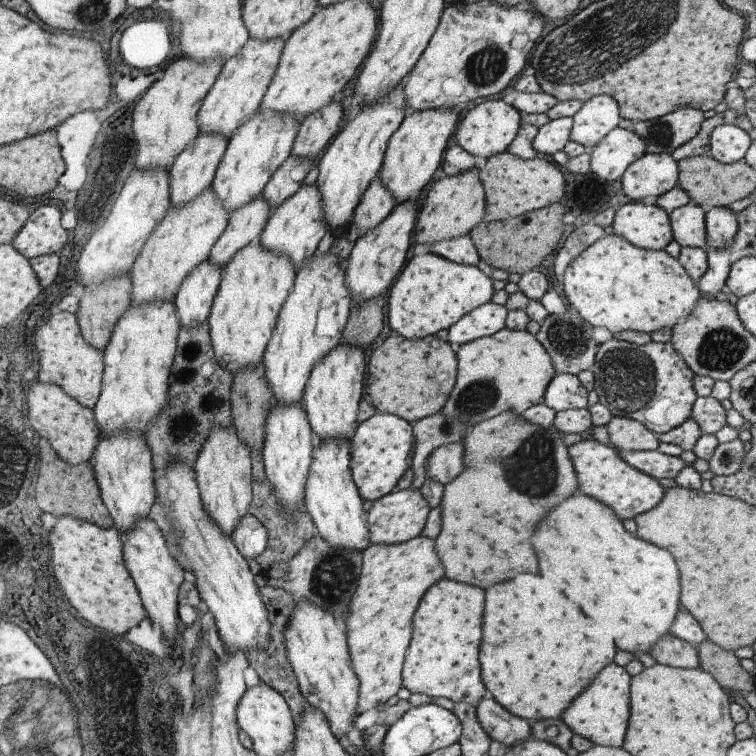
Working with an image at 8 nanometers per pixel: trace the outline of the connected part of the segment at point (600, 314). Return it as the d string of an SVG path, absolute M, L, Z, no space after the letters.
M616 234L604 236L584 250L566 268L562 276L564 296L576 307L582 320L592 327L604 327L614 334L624 331L645 332L652 335L662 328L672 329L678 320L686 319L696 307L702 295L696 282L687 274L682 264L665 250L645 250L633 246Z

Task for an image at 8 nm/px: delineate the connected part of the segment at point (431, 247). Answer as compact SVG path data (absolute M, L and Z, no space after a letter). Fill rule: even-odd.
M469 235L426 244L428 253L442 255L451 262L477 266L481 259Z

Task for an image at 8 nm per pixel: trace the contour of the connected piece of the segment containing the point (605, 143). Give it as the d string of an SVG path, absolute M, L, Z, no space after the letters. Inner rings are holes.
M614 128L609 134L606 134L597 146L589 150L589 166L591 172L598 175L600 179L608 182L619 183L624 172L636 161L645 155L645 141L634 132L624 128Z

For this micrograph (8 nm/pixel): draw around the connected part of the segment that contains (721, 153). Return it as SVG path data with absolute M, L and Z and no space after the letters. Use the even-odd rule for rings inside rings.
M734 124L714 128L709 140L710 155L720 163L736 163L744 160L753 142L746 131Z

